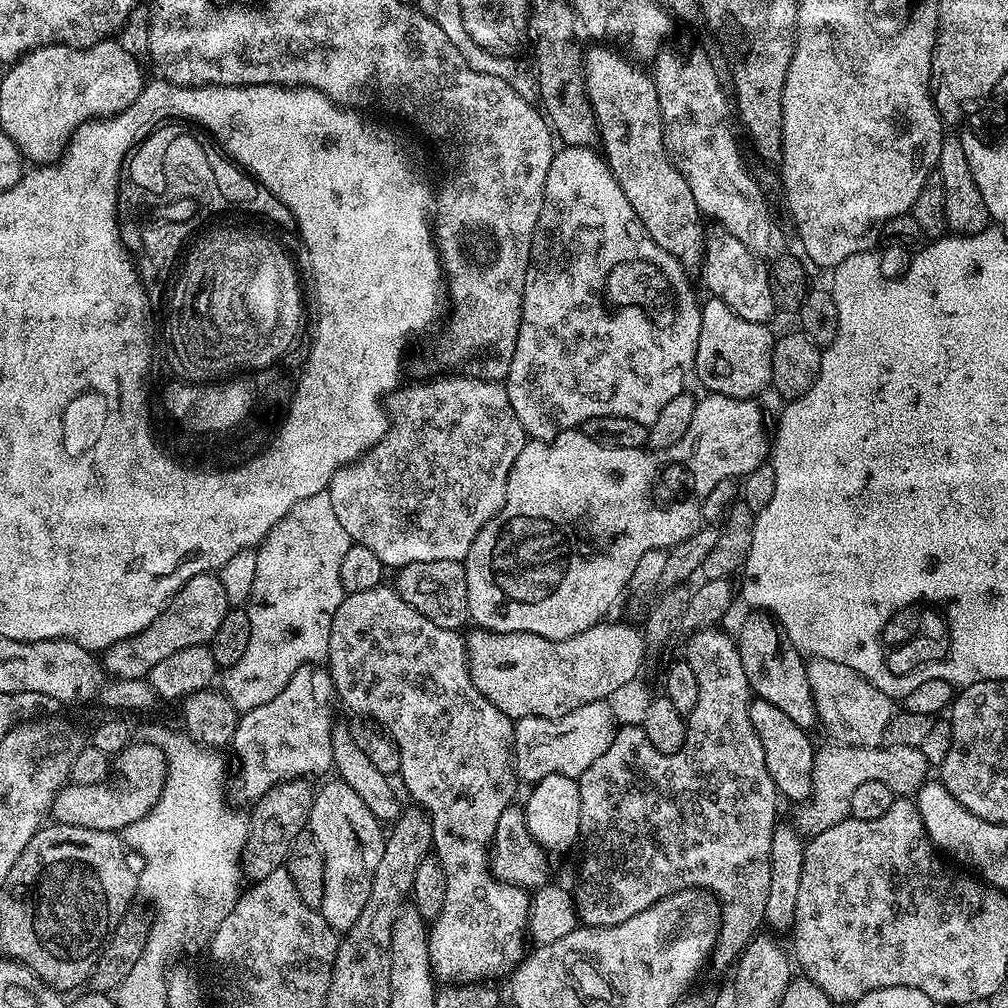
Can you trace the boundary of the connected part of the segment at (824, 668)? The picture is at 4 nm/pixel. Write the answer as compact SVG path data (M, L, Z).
M829 660L807 661L810 690L814 694L816 715L821 725L828 727L833 741L849 748L879 748L884 744L886 726L894 714L893 697L878 690L866 678L859 676L850 666Z

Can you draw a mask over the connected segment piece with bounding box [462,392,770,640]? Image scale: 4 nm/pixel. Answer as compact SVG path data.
M717 392L697 399L694 419L690 422L690 430L682 434L682 439L674 442L674 446L653 450L647 446L634 450L614 450L604 448L594 438L586 438L583 430L573 430L558 434L550 441L529 439L522 446L522 454L514 458L514 466L510 470L510 478L506 482L506 498L502 510L474 538L474 546L464 555L463 566L466 570L466 594L468 595L468 614L471 623L485 632L525 632L536 634L538 638L547 640L565 640L574 638L574 634L582 634L582 630L590 630L590 626L601 623L604 616L616 604L620 595L625 595L630 574L634 574L634 566L642 559L642 554L651 551L671 550L690 538L702 527L700 504L718 486L718 482L729 478L749 476L759 464L765 463L770 456L770 436L764 433L764 416L756 405L755 399L735 400Z

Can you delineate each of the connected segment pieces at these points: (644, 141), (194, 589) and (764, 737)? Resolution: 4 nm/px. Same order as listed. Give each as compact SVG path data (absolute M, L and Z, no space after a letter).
M592 46L592 49L583 53L584 58L584 86L588 95L588 102L592 107L592 113L596 119L596 130L598 133L599 143L604 143L602 147L602 155L608 162L608 169L611 170L612 176L618 182L618 186L622 186L622 194L626 194L626 202L630 202L630 206L634 206L634 214L638 214L638 218L642 222L642 226L650 234L650 238L658 246L662 246L662 250L666 250L674 258L678 258L681 264L691 266L696 264L704 256L704 224L700 211L698 210L698 202L694 202L694 194L690 194L690 186L686 182L686 178L682 178L682 174L672 165L672 159L668 156L668 151L664 145L664 123L662 122L662 110L658 106L658 90L656 83L652 81L651 75L647 71L643 72L636 64L631 64L626 57L620 52L615 52L612 46Z
M203 572L194 578L190 578L190 582L186 582L186 586L182 586L182 590L172 599L171 604L169 604L165 612L158 614L158 618L154 618L154 622L150 622L150 626L146 626L146 630L142 630L130 638L118 642L113 648L107 649L107 671L113 677L121 680L145 679L148 672L154 670L154 666L158 666L158 662L162 662L162 658L170 658L170 654L178 654L180 650L186 650L192 646L198 646L199 644L207 645L214 638L214 634L217 633L229 609L230 605L226 598L226 590L223 589L219 575Z
M756 698L748 705L750 722L754 726L754 734L758 734L758 742L762 742L762 750L766 758L766 770L770 770L772 781L776 783L776 791L788 800L808 802L812 799L812 775L817 749L812 748L809 733L798 722L794 722L787 714L782 714L778 706L770 706L770 702Z

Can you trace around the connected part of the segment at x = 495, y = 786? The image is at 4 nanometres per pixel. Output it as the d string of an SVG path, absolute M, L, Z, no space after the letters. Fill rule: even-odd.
M381 586L374 590L362 590L361 592L350 592L345 595L344 601L338 606L338 610L334 614L334 622L330 626L330 646L328 647L328 659L326 661L326 667L332 674L332 685L336 687L336 695L339 703L344 703L346 707L352 711L352 714L356 716L368 716L372 720L377 720L379 724L384 726L390 735L392 735L392 741L398 746L398 754L400 755L400 770L398 773L399 779L404 779L404 788L413 796L415 803L419 805L421 809L428 815L428 821L432 823L432 847L431 851L434 853L437 860L439 860L442 870L446 870L446 902L442 906L442 914L438 914L436 921L433 921L428 933L428 949L430 950L430 962L432 963L432 975L437 981L440 982L476 982L487 978L488 976L500 976L503 974L511 973L512 969L524 959L526 955L526 947L524 948L525 937L519 936L519 932L525 931L528 923L528 901L530 899L529 893L520 887L516 887L510 884L503 884L499 880L490 874L488 867L489 860L489 847L493 843L493 836L495 834L495 827L498 826L498 820L502 817L502 812L509 810L510 802L512 800L512 780L514 781L514 769L512 766L512 729L514 722L506 714L502 714L502 710L498 710L498 706L494 706L485 698L484 695L478 690L478 686L474 686L474 682L470 678L468 673L468 646L465 637L461 635L457 629L454 628L439 628L434 626L434 622L430 622L430 618L422 618L422 614L418 614L418 610L414 610L414 606L410 606L406 602L402 602L402 598L396 593L395 587Z

